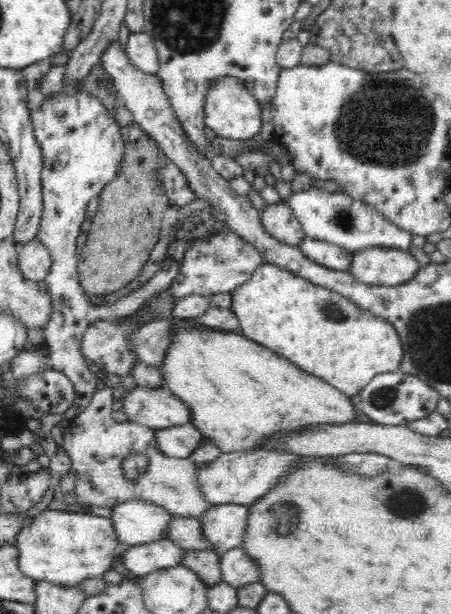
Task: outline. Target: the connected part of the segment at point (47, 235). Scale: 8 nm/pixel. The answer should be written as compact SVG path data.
M88 91L70 92L66 96L48 95L37 111L31 111L34 136L41 148L42 166L41 184L44 198L44 210L36 239L52 256L52 266L44 281L52 295L52 317L44 328L44 343L49 348L47 366L63 372L72 382L76 391L74 406L68 408L64 418L72 420L84 412L94 392L101 384L100 375L87 362L81 351L81 342L85 330L100 320L114 321L134 315L149 298L165 291L178 276L181 263L174 259L162 262L162 268L155 272L144 286L119 298L114 304L94 306L88 302L88 296L79 283L76 254L78 235L82 223L88 217L87 206L95 196L114 180L125 155L123 143L125 131L106 110L102 100Z

